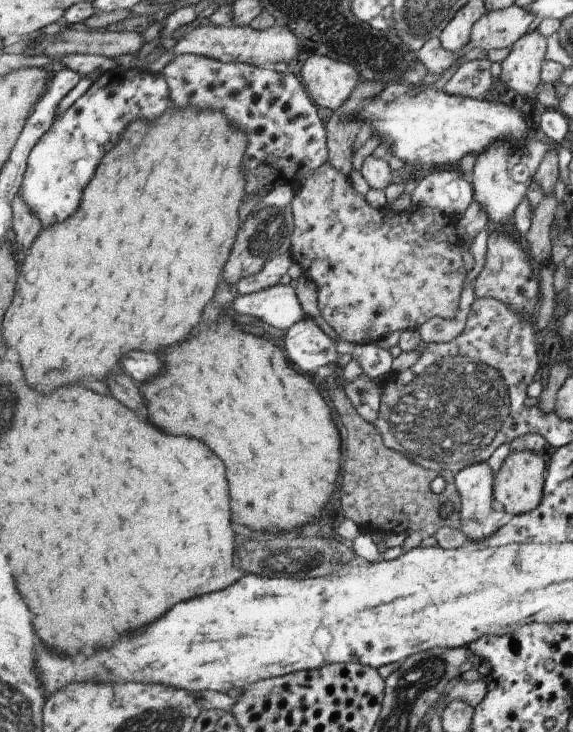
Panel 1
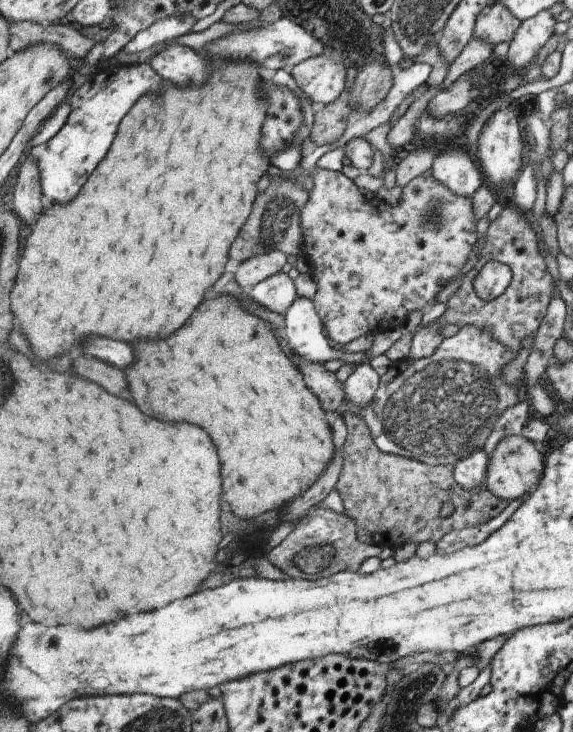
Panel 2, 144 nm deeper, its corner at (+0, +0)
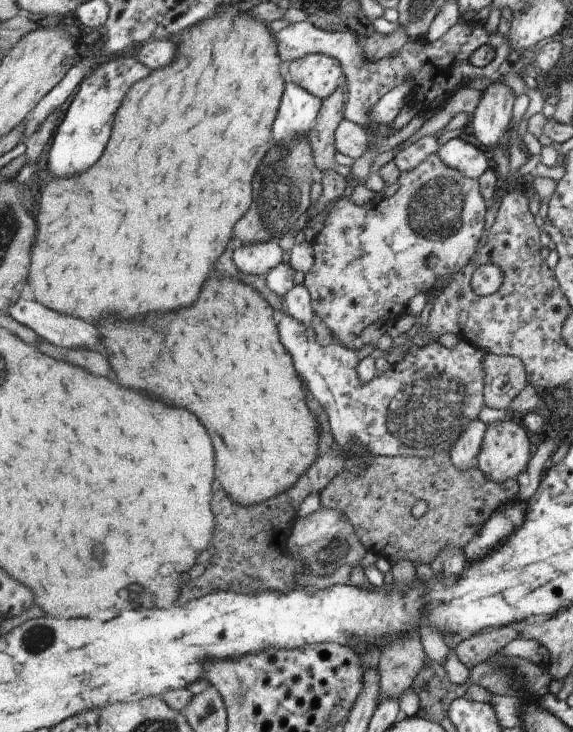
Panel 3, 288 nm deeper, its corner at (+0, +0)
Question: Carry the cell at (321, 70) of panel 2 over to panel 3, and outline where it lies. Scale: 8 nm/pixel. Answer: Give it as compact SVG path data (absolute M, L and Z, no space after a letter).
M313 54L291 62L287 68L289 82L309 90L313 96L327 100L347 84L345 66L333 56Z

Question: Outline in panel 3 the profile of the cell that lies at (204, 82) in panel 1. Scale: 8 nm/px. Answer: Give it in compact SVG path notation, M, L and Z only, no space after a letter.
M151 40L133 50L133 54L139 58L139 62L147 64L151 70L163 70L165 66L173 64L177 60L177 40Z

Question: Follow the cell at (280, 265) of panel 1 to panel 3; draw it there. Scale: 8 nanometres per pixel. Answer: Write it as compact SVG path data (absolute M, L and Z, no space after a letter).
M277 242L247 244L247 246L241 244L235 252L235 264L251 276L267 276L281 262L283 262L283 250Z

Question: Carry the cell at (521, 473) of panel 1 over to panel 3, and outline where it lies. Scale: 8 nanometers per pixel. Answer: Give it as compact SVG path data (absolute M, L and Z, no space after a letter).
M517 418L491 422L481 438L481 446L475 456L475 466L487 476L489 482L515 480L515 476L521 474L531 460L531 442L533 442L531 434L519 424Z

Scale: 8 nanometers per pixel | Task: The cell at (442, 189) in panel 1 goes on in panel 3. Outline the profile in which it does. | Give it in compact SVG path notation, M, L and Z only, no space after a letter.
M455 138L445 146L441 146L439 154L451 168L463 172L467 178L473 178L473 180L477 180L489 168L485 160L485 152L463 142L461 138Z

